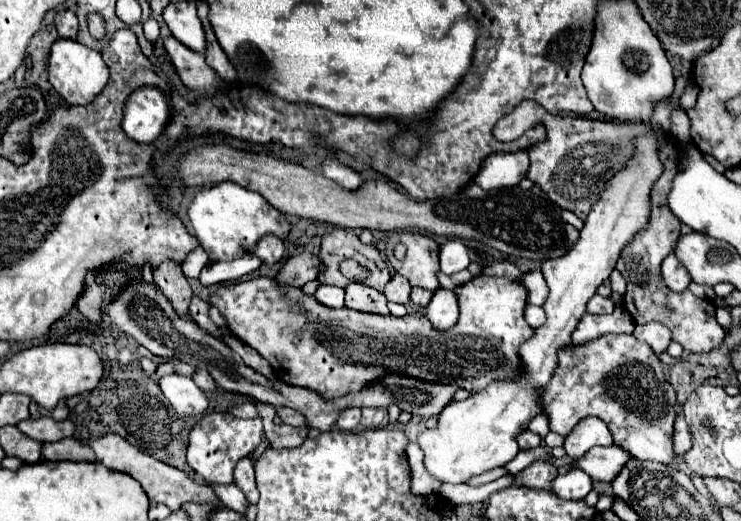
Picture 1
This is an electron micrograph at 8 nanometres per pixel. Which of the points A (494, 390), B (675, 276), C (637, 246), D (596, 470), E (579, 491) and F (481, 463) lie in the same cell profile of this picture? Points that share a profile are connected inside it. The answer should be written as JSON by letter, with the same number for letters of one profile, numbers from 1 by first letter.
{"A":1,"B":2,"C":3,"D":4,"E":5,"F":1}

